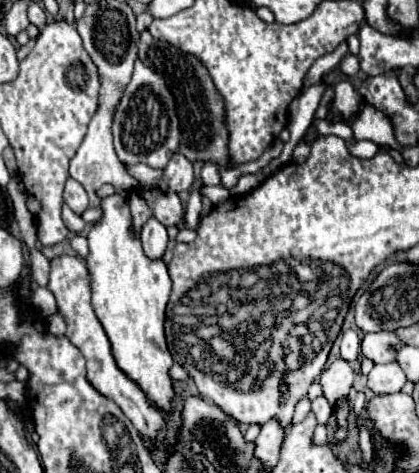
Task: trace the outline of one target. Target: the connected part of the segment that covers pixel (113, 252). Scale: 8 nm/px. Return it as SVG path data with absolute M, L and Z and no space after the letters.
M119 194L103 196L99 208L103 214L89 230L89 254L85 258L91 278L93 310L111 340L117 366L143 388L147 398L155 402L157 408L169 412L175 392L169 376L173 358L167 350L163 332L165 306L171 294L167 264L163 258L151 260L143 252L139 234L133 232L133 218L127 198Z

